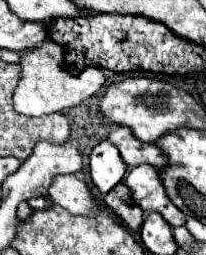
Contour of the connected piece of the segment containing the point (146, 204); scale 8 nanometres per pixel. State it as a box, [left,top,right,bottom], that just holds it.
[123,166,185,226]

